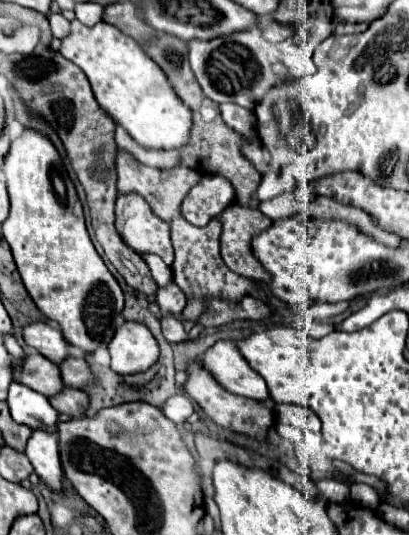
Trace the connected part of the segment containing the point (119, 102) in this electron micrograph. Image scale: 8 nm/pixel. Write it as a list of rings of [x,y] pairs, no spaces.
[[[72,20],[72,32],[62,40],[60,54],[82,68],[100,108],[142,148],[178,150],[186,146],[192,132],[192,110],[178,100],[164,70],[154,64],[134,38],[108,22],[84,26],[82,22]]]

